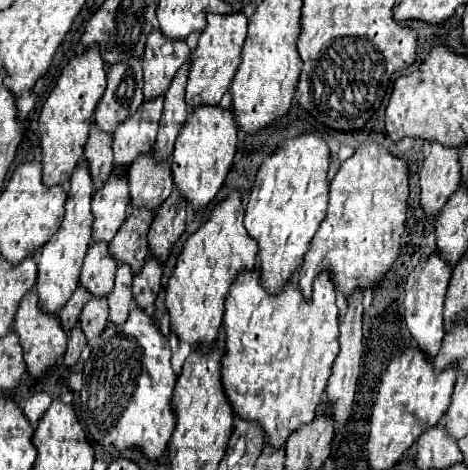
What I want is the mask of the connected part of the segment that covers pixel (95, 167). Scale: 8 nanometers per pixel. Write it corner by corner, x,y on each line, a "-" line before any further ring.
94,123
90,127
90,137
84,147
84,159
88,163
94,191
106,183
112,171
112,137
102,133

